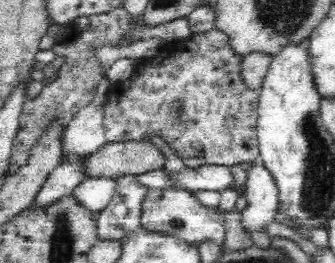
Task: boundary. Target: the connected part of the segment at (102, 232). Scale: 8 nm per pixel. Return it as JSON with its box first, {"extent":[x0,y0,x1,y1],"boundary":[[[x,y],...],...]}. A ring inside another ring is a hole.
{"extent":[95,175,148,242],"boundary":[[[131,175],[116,178],[117,191],[113,199],[96,215],[95,233],[99,242],[123,242],[127,234],[141,228],[140,220],[143,214],[143,198],[147,196],[148,189],[142,186],[137,179]]]}

